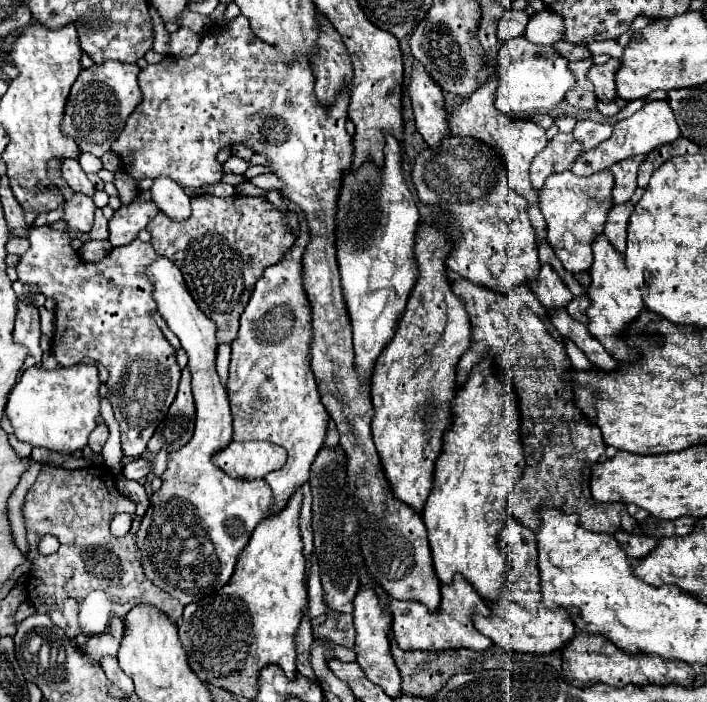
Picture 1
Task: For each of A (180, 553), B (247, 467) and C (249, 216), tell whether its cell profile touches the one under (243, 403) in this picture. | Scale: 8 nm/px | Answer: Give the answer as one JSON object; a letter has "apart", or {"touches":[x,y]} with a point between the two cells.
{"A":{"touches":[230,412]},"B":{"touches":[273,444]},"C":{"touches":[255,285]}}

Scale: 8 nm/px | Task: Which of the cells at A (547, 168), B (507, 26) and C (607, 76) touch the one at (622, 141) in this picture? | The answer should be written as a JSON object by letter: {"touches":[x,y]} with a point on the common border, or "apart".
{"A":{"touches":[575,160]},"B":"apart","C":"apart"}

